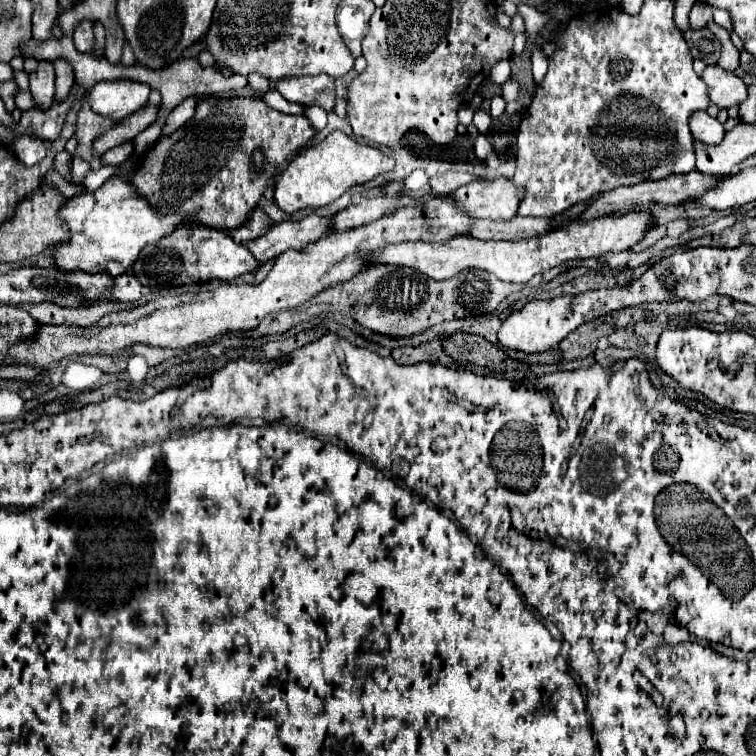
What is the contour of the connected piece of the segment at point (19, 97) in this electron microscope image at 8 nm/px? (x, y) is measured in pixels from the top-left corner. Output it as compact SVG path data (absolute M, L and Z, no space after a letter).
M17 91L15 93L15 107L19 107L21 111L29 111L33 107L33 97L29 91Z

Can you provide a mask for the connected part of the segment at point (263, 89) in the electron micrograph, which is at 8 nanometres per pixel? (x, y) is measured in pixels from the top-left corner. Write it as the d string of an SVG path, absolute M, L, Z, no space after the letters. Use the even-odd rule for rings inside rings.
M253 73L253 75L251 75L251 77L247 77L247 79L249 79L251 89L253 89L255 93L259 93L259 95L273 91L271 81L269 81L269 79L265 79L265 77L261 77L261 75L257 75L257 73Z

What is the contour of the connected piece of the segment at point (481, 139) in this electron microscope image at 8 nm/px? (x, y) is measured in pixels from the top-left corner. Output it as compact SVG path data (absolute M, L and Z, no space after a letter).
M479 135L477 141L475 141L475 153L477 153L477 157L479 157L479 159L485 159L491 151L493 151L493 147L491 147L491 143L487 141L487 137L485 137L485 135Z

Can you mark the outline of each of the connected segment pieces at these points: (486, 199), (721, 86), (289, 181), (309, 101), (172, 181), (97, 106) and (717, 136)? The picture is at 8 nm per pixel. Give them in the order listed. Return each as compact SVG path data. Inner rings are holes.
M499 177L493 181L481 179L481 181L473 181L469 185L459 187L457 191L453 191L453 197L473 217L485 217L493 221L511 221L517 215L517 205L521 203L521 189L517 189L517 185L513 185L513 181L507 177Z
M707 65L701 79L709 87L711 101L721 109L741 105L741 101L747 99L747 85L743 83L743 79L739 79L731 71L725 71L725 69L717 67L717 65L713 65L713 67Z
M333 131L321 143L299 151L275 183L275 201L285 213L295 213L299 209L317 209L333 203L353 185L363 185L373 177L387 173L395 167L395 161L383 155L379 149L355 143L343 131Z
M285 77L275 83L275 89L291 103L299 105L319 105L325 111L333 111L337 93L335 93L335 79L325 77Z
M203 97L197 101L193 119L175 133L161 137L157 145L143 157L139 169L131 177L131 185L135 187L137 195L149 201L157 215L179 215L191 225L233 231L245 225L249 215L257 209L265 189L275 181L277 169L281 171L289 157L305 147L315 133L315 127L305 115L285 115L267 107L261 99L231 97L211 103L209 97ZM223 105L229 109L227 113L223 113Z
M115 79L97 83L89 93L89 101L95 113L113 121L121 121L141 109L147 103L149 93L151 89L145 83L131 79Z
M705 111L693 113L693 117L689 119L689 127L691 127L691 135L695 137L695 141L701 141L705 145L715 145L725 135L723 125L715 117L709 117Z

